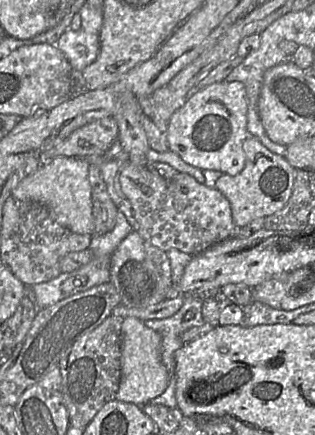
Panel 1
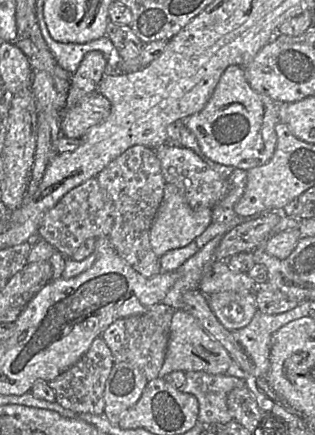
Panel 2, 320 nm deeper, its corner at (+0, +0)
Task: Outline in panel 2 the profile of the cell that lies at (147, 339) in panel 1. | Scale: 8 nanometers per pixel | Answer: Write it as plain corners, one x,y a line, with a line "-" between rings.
176,310
170,324
170,335
163,365
158,377
165,378
174,371
203,371
208,374
224,374
232,359
223,345
208,334
197,319
185,310

